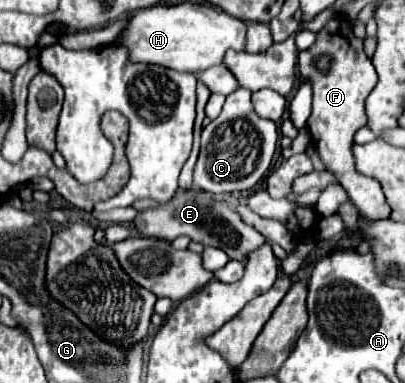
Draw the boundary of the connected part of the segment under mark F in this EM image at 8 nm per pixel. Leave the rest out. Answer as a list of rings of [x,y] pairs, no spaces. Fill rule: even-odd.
[[[334,17],[320,33],[316,43],[306,49],[300,51],[298,57],[298,73],[300,79],[310,79],[312,81],[312,91],[314,91],[314,99],[312,99],[312,113],[308,117],[308,129],[314,141],[314,147],[318,149],[324,165],[328,171],[332,171],[340,185],[346,189],[348,197],[352,199],[352,203],[356,205],[358,213],[362,219],[368,221],[378,221],[378,219],[386,219],[388,217],[388,203],[382,195],[382,187],[378,181],[374,181],[372,177],[364,177],[354,169],[354,161],[352,161],[352,143],[354,143],[354,133],[366,125],[366,115],[364,115],[364,101],[368,97],[368,93],[374,89],[376,85],[376,71],[372,61],[366,57],[364,49],[362,49],[362,41],[354,37],[352,33],[352,23],[344,21],[340,17]],[[322,55],[330,55],[330,69],[328,71],[320,71],[316,67],[316,61]]]

